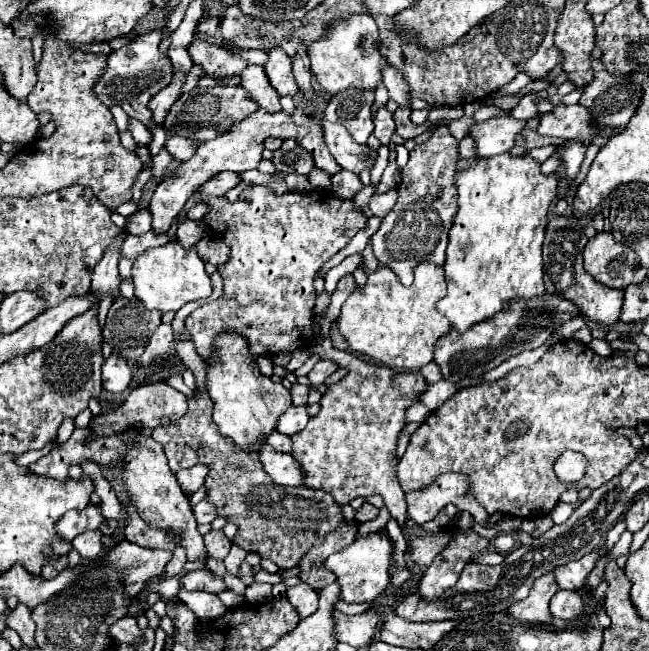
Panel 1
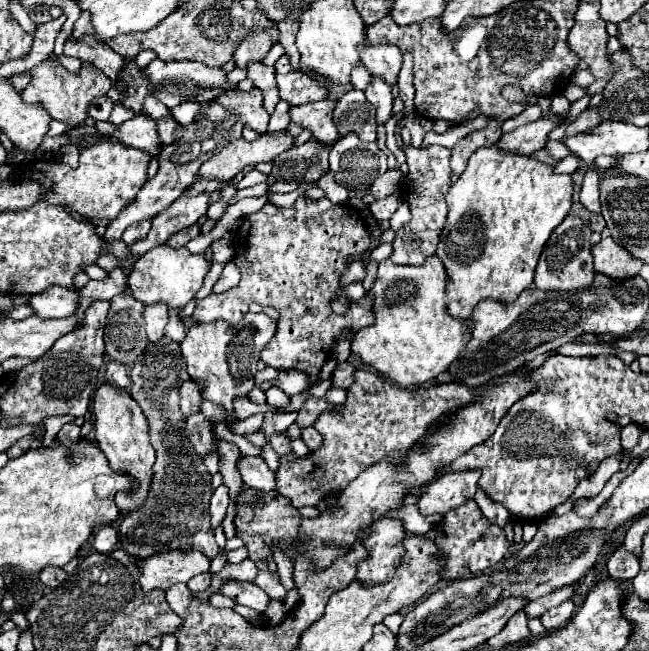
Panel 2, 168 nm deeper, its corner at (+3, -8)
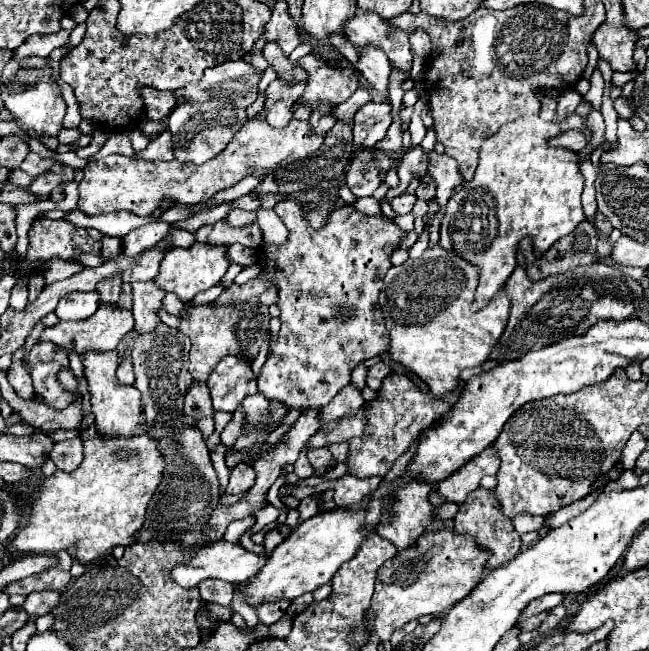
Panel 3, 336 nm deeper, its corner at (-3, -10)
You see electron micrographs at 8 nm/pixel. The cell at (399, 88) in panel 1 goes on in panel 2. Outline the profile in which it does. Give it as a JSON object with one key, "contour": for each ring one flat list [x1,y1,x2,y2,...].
{"contour":[[366,44,366,52,362,52,362,64,372,76,378,76,388,86,394,86,398,82,398,72,402,66,402,52,398,52,394,46,374,48]]}

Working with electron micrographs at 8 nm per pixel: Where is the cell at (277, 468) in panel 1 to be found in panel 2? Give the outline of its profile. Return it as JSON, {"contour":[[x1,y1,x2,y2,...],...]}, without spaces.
{"contour":[[250,456,240,460,238,472,246,486,260,488,260,490,274,490,274,472,268,468,262,456]]}

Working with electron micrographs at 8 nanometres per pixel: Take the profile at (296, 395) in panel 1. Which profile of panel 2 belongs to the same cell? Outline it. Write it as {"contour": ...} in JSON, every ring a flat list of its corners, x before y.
{"contour":[[310,396,310,398,302,404,302,408,300,408,298,418,296,418,296,424,298,424,300,428,310,426,310,424,314,424,314,420,318,418,320,412,324,412,324,410,332,410,332,408,338,408,338,406,328,404,328,402,322,400,322,398,314,398,314,396]]}

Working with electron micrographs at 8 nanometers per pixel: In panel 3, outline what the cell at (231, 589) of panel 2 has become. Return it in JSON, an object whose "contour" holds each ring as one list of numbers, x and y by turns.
{"contour":[[282,602,280,606,260,606,260,610,256,610,256,612,258,612,262,624,272,626,274,622,278,622,284,616,284,612,286,612,288,606,290,606,290,602]]}

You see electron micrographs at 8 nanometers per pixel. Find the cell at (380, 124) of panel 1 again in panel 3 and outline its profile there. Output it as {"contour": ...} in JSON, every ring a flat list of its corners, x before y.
{"contour":[[362,46,358,50,358,62,354,66,368,84,382,96,388,98,388,76,390,76,390,62,382,50,376,46]]}

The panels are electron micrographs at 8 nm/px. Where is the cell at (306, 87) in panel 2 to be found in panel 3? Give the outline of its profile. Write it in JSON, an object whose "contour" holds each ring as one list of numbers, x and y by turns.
{"contour":[[308,54,306,58,298,60,298,64,308,70,306,90,300,102,310,104,312,110,322,102,340,104,358,90,360,80,356,70,350,66,342,66,340,62,328,64,316,54]]}

